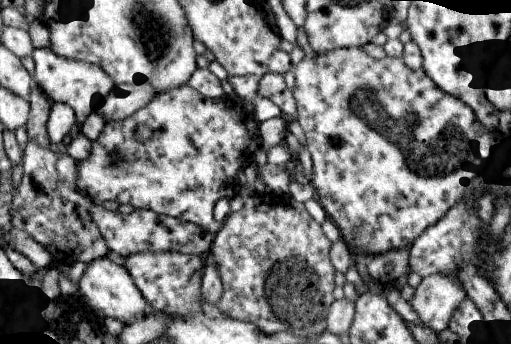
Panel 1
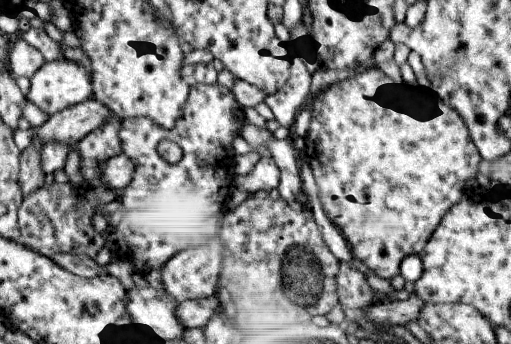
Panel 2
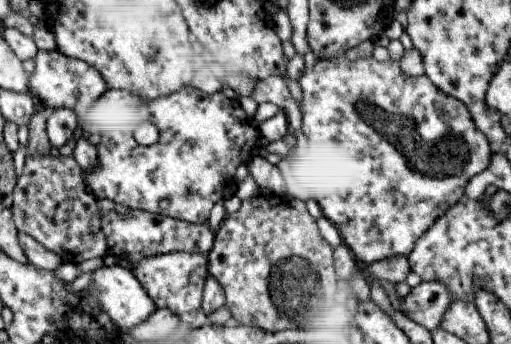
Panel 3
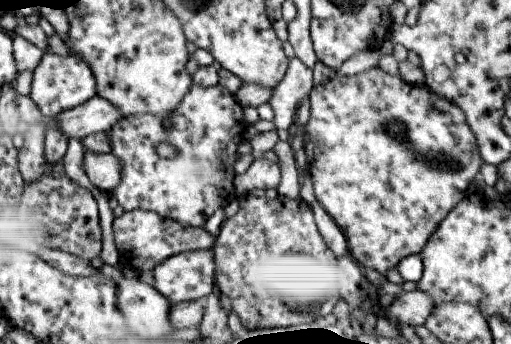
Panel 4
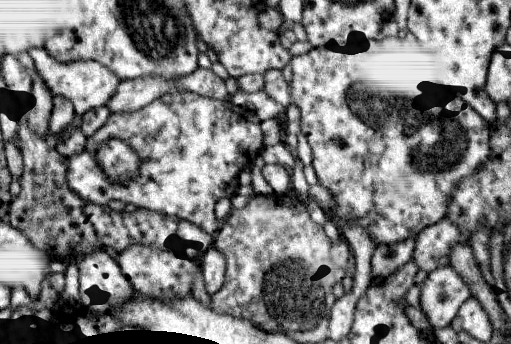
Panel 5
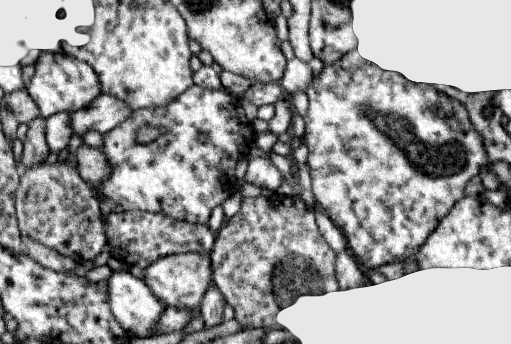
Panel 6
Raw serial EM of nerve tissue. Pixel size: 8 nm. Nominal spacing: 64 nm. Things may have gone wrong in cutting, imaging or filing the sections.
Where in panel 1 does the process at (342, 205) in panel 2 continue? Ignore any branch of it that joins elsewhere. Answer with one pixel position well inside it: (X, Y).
(390, 154)

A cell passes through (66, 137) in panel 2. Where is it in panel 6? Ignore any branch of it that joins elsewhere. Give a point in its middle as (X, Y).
(105, 113)

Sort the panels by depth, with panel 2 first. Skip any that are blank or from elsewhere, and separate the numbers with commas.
2, 4, 6, 3, 1, 5

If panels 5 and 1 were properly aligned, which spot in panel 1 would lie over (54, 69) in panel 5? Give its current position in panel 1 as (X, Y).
(54, 69)

